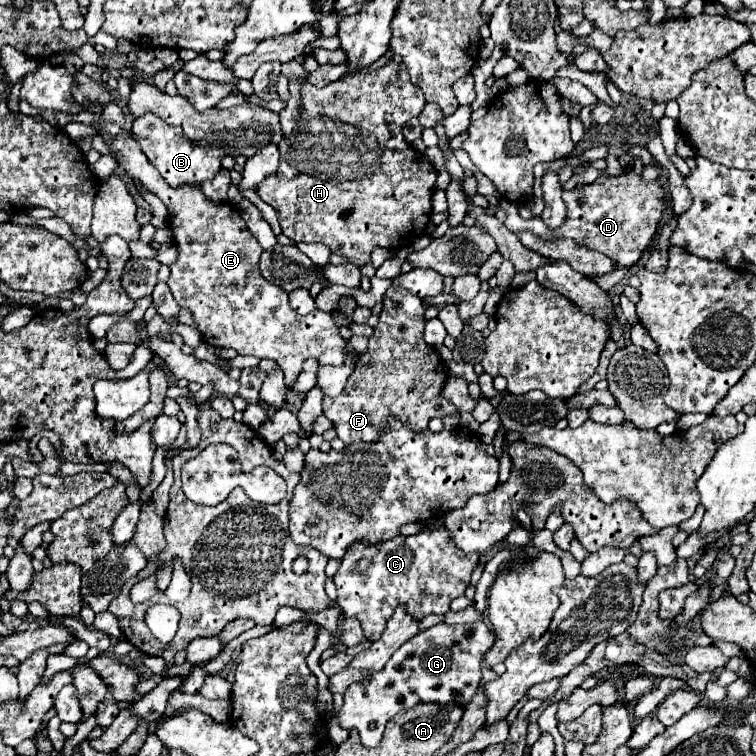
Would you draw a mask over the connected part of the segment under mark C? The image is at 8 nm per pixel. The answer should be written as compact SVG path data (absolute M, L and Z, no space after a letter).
M445 528L415 536L395 536L381 544L355 542L347 548L341 568L333 578L339 594L337 604L345 618L357 618L361 622L367 638L373 642L379 640L399 602L407 602L409 610L421 618L449 612L451 600L465 594L477 562L479 554L459 550Z

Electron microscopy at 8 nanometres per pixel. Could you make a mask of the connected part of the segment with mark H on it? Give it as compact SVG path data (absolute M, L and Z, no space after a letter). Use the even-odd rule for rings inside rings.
M391 60L377 70L347 74L323 88L307 82L301 88L301 96L301 120L293 128L291 138L283 138L279 144L279 170L275 176L267 176L257 188L257 196L277 210L283 234L297 244L323 242L335 254L347 256L355 266L367 264L375 246L403 248L425 234L432 214L437 170L403 136L407 120L419 116L427 102L423 92L411 84L407 68Z

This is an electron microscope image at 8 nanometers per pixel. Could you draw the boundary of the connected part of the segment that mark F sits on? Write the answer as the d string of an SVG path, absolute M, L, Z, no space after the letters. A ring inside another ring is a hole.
M391 286L385 292L383 310L379 314L379 324L373 328L375 332L369 338L369 348L363 356L359 356L343 394L339 394L337 398L323 398L323 414L331 420L333 428L337 430L337 436L343 440L345 446L355 442L377 442L379 434L383 432L391 416L403 420L403 424L407 424L407 428L413 428L413 432L423 432L427 430L431 418L435 416L445 418L451 414L459 414L455 404L443 396L447 380L445 362L441 360L439 352L423 340L423 328L425 328L425 306L421 298Z

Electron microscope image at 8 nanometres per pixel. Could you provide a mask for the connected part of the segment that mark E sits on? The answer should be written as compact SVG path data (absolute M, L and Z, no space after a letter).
M95 118L93 126L99 128L99 132L113 136L111 142L107 142L107 146L121 154L119 164L127 170L127 174L131 178L135 178L135 182L141 182L149 192L157 194L167 210L169 210L169 226L175 234L175 244L179 248L179 258L175 264L171 264L171 276L167 280L167 286L173 292L173 298L177 300L177 304L181 308L191 310L195 324L203 336L203 340L215 348L233 348L243 356L257 356L257 358L269 358L275 360L279 364L279 368L285 372L285 382L287 388L297 380L299 372L301 372L301 364L307 358L315 358L321 366L331 364L331 366L343 366L345 358L347 358L347 340L343 340L343 336L339 334L339 326L333 320L331 312L323 312L319 308L315 308L311 314L301 316L297 314L291 306L289 306L289 298L287 292L283 292L283 288L267 282L261 272L259 272L259 256L263 252L263 248L259 246L259 242L255 240L255 236L249 232L247 224L243 222L239 210L233 204L215 204L211 200L205 198L205 194L201 192L199 184L187 184L187 186L179 186L179 188L171 188L161 174L149 164L147 156L143 154L143 150L139 148L139 144L125 132L121 130L117 124L99 124L99 118Z

